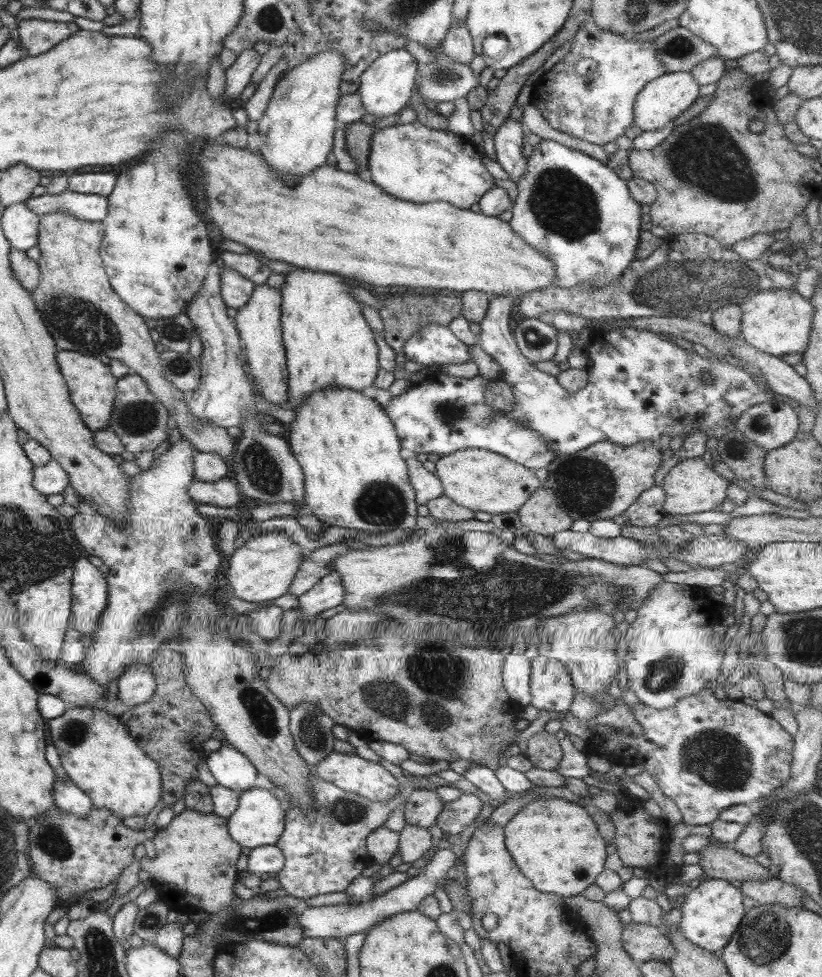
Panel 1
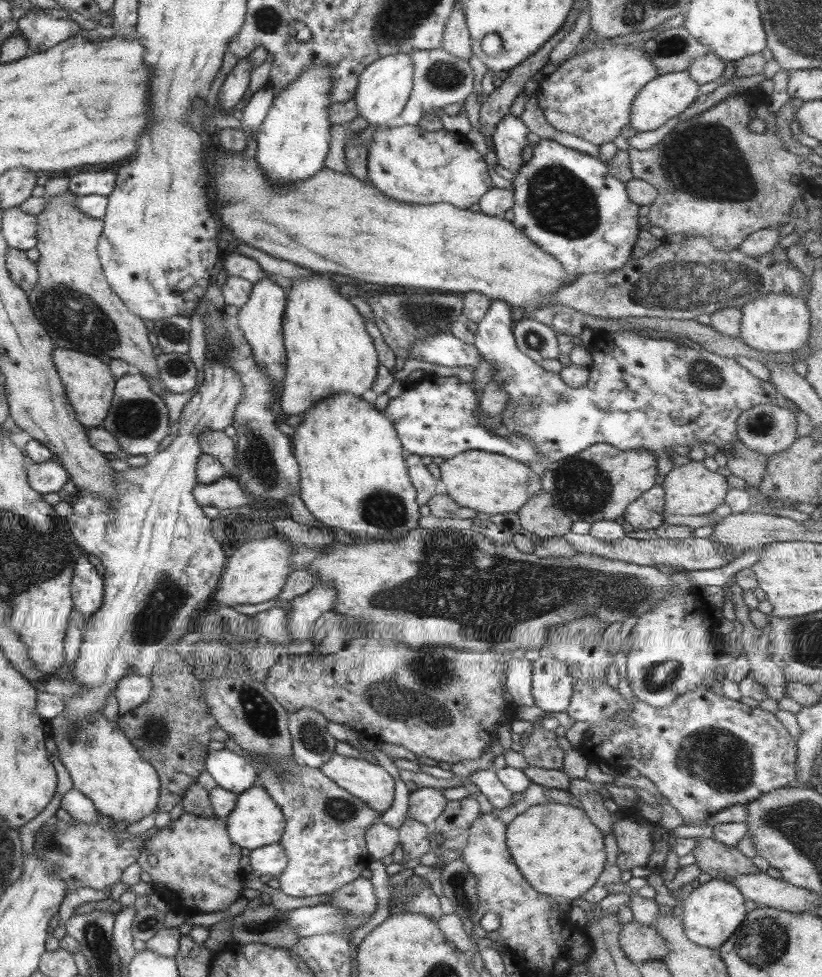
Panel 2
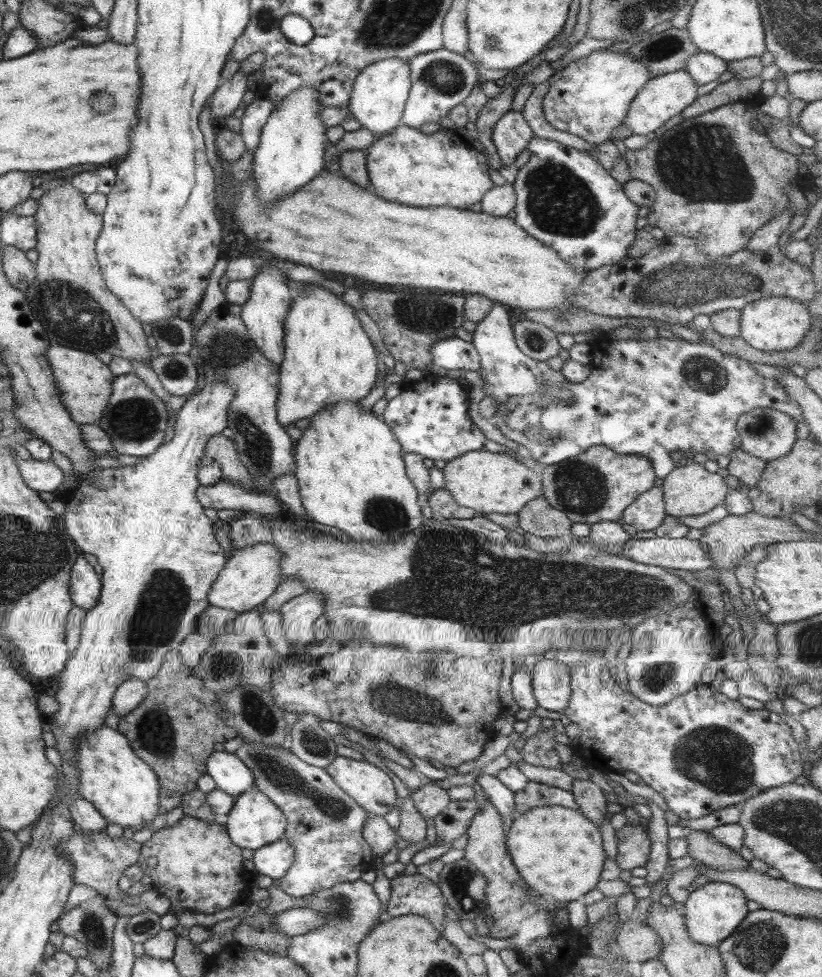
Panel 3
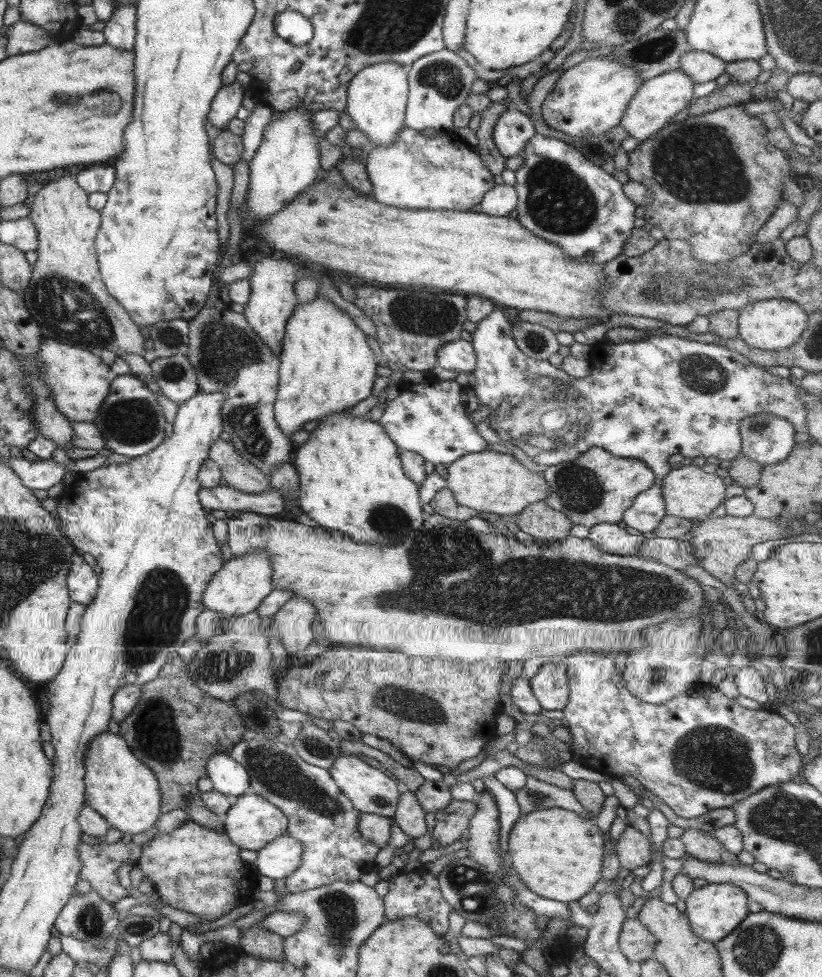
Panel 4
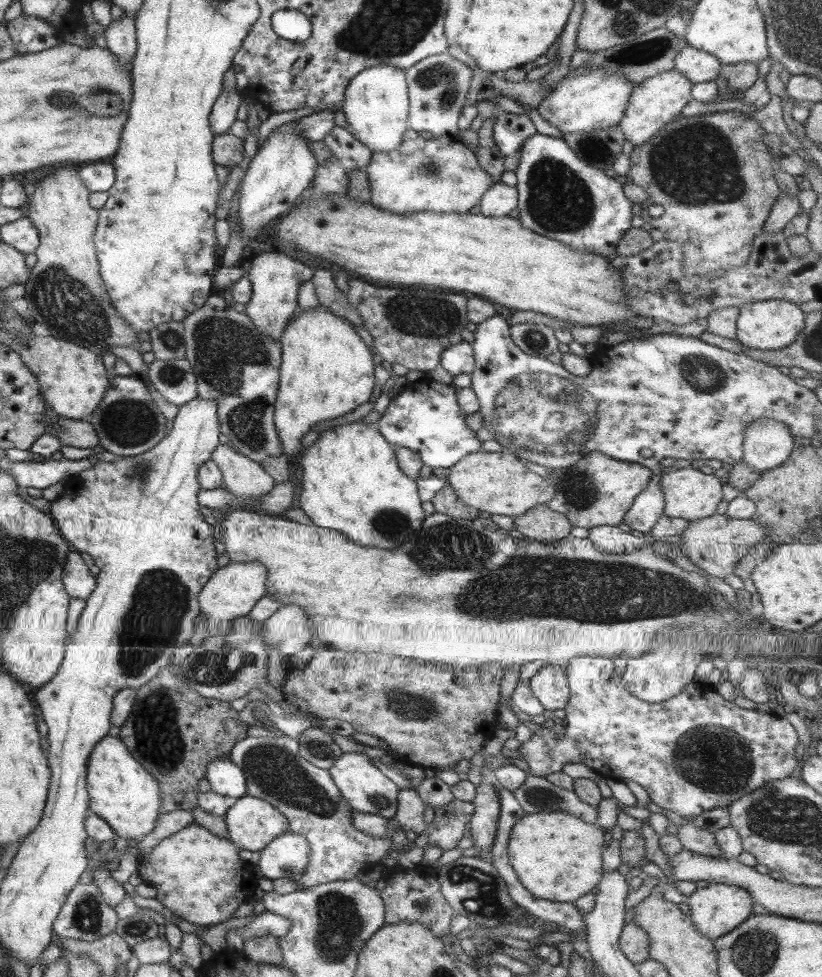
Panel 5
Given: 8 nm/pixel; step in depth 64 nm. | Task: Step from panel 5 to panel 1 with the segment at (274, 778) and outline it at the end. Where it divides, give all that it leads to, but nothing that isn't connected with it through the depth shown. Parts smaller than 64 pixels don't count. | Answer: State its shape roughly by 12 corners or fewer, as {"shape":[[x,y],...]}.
{"shape":[[314,771],[313,807],[283,787],[277,882],[302,900],[344,892],[373,864],[367,835],[406,802],[367,800]]}

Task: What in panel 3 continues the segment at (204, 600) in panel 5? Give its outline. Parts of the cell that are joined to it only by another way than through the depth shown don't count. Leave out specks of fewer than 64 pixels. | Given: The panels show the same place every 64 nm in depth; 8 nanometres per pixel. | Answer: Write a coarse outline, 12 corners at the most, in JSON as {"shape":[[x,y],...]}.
{"shape":[[275,544],[231,552],[207,593],[238,615],[281,582]]}

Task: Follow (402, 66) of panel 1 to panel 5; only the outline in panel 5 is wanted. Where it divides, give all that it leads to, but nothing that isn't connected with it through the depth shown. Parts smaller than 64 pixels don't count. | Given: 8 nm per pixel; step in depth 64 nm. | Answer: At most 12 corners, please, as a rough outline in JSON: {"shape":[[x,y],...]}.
{"shape":[[363,68],[346,86],[348,131],[372,154],[408,129],[404,69]]}

